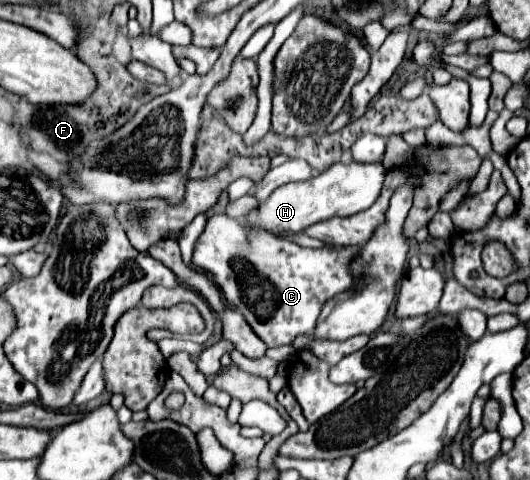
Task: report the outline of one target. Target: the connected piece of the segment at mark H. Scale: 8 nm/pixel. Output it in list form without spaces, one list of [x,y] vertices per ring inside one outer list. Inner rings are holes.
[[[335,163],[321,175],[309,179],[307,183],[291,183],[279,187],[261,207],[253,211],[245,223],[251,227],[263,227],[281,237],[291,233],[303,233],[309,225],[331,219],[349,217],[359,211],[369,209],[381,195],[387,169],[381,163]]]

